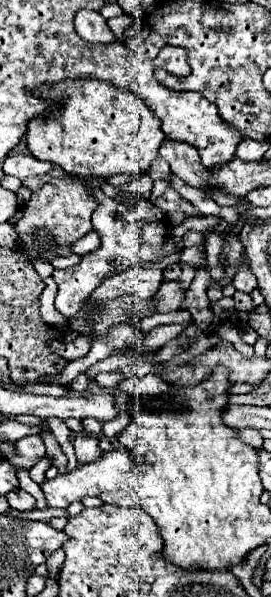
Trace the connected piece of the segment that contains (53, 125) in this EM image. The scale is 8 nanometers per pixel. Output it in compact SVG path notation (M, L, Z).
M63 80L63 84L43 86L35 92L41 98L61 100L59 112L37 116L27 124L27 146L33 156L39 160L49 160L55 166L61 166L69 174L77 176L97 176L97 178L111 178L115 174L135 174L141 176L147 172L149 164L159 154L159 146L165 140L165 134L161 130L161 120L149 110L145 100L139 100L137 94L117 88L105 80Z

